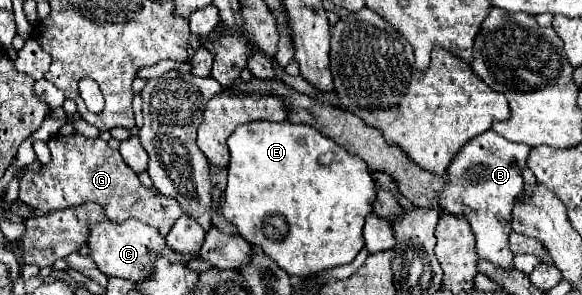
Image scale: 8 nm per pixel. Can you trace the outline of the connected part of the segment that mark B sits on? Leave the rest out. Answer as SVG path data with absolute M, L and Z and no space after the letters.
M485 131L479 137L471 139L459 153L453 163L447 167L447 183L439 193L439 205L443 211L453 215L467 215L471 229L477 237L477 253L483 261L499 265L501 269L513 269L513 253L509 249L511 233L511 209L513 201L523 191L521 169L527 163L531 147L523 143L507 141L495 131Z

